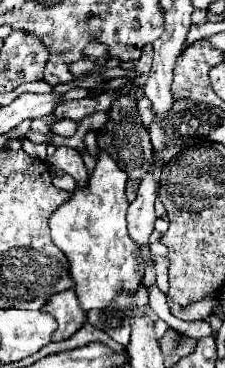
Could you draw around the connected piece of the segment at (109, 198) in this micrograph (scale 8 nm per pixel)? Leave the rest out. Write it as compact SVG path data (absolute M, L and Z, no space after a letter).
M99 150L95 170L89 174L85 186L77 186L71 198L57 208L49 218L51 238L69 260L69 272L75 280L79 304L87 310L103 310L119 292L133 294L143 278L143 264L133 240L127 234L127 176L111 160L109 154Z

